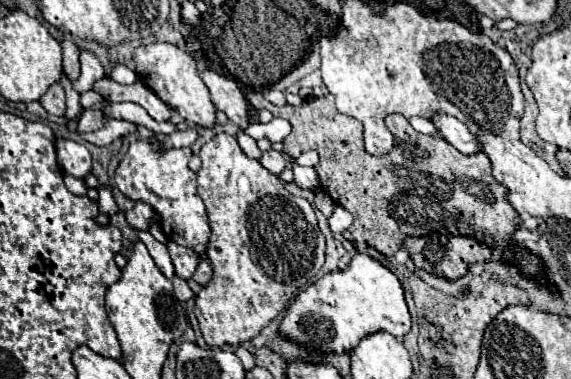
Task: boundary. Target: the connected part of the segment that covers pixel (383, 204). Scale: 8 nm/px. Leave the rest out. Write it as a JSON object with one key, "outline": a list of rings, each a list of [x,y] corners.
{"outline":[[[255,90],[247,91],[246,98],[255,109],[267,109],[273,113],[273,117],[287,119],[291,123],[291,127],[293,127],[291,135],[283,141],[285,143],[283,151],[287,151],[289,157],[299,157],[303,151],[311,151],[311,149],[315,149],[319,153],[319,163],[317,163],[315,171],[319,175],[321,187],[327,191],[327,195],[337,205],[345,207],[353,215],[353,225],[345,231],[347,237],[353,237],[355,241],[365,241],[367,245],[381,251],[385,257],[393,257],[393,253],[399,251],[399,247],[403,245],[403,239],[407,235],[423,237],[423,235],[429,235],[431,231],[443,231],[443,227],[445,227],[445,233],[449,233],[449,235],[471,235],[493,249],[497,245],[505,245],[503,261],[513,261],[521,267],[523,273],[545,281],[539,259],[535,255],[531,255],[529,251],[519,249],[511,241],[511,235],[519,225],[517,223],[519,215],[505,201],[505,187],[499,185],[491,177],[491,165],[489,165],[489,159],[485,157],[485,153],[463,155],[443,139],[417,133],[403,115],[395,113],[395,115],[385,117],[385,125],[389,127],[389,131],[395,137],[395,147],[383,157],[373,157],[367,153],[367,149],[363,145],[363,125],[357,119],[339,113],[335,109],[335,101],[331,95],[307,99],[299,107],[293,107],[293,105],[277,107],[265,99],[263,92]]]}

